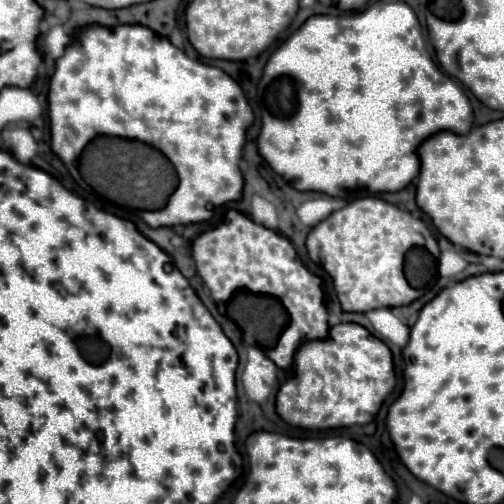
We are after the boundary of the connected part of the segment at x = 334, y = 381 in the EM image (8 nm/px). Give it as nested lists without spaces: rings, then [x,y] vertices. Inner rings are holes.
[[[337,324],[329,330],[329,338],[305,342],[297,350],[295,374],[277,392],[277,414],[293,426],[319,430],[369,424],[395,384],[389,346],[361,324]]]

